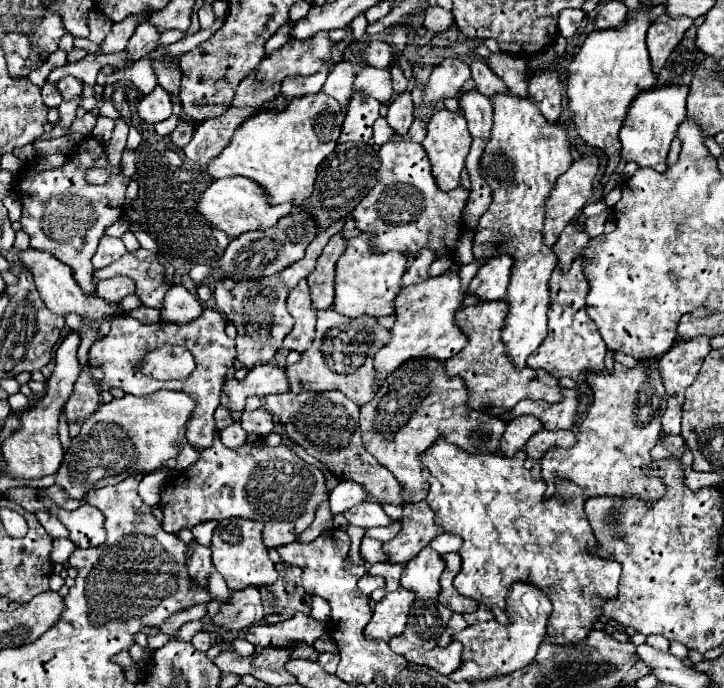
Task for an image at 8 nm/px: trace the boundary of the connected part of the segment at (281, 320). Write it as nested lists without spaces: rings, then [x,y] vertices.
[[[278,275],[268,279],[254,279],[254,281],[228,281],[220,279],[216,283],[216,307],[234,321],[238,335],[236,335],[236,359],[246,365],[248,369],[256,365],[270,363],[280,349],[284,337],[292,331],[294,319],[286,311],[286,297],[288,287],[280,281]]]

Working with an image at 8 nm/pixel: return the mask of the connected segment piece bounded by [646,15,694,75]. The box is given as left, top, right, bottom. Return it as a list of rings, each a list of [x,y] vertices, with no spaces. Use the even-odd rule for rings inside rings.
[[[660,17],[656,23],[650,25],[648,29],[648,51],[650,51],[650,65],[654,75],[664,67],[668,55],[674,51],[674,47],[682,41],[684,33],[692,27],[694,19],[690,17],[680,17],[680,19],[670,19],[670,17]]]

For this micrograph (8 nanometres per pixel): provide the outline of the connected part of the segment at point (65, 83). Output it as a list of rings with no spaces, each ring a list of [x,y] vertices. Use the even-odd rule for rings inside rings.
[[[64,77],[56,83],[58,91],[62,93],[64,101],[80,101],[82,97],[82,81],[74,79],[74,77]]]

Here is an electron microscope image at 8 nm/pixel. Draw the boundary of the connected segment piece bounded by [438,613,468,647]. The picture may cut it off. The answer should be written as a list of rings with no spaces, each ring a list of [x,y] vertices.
[[[454,613],[452,617],[450,617],[450,621],[448,621],[448,627],[446,627],[446,631],[444,631],[444,635],[440,637],[440,647],[444,647],[444,645],[448,645],[450,641],[452,641],[452,637],[454,637],[454,633],[458,633],[458,631],[462,631],[462,629],[466,629],[468,627],[468,623],[462,619],[462,615],[460,613]]]

